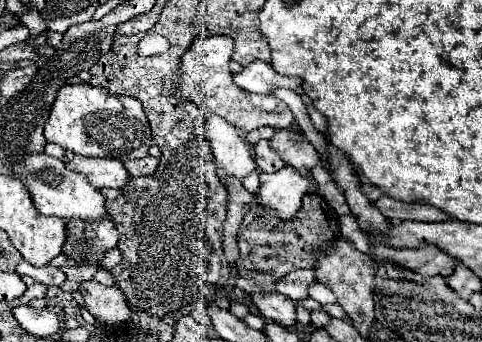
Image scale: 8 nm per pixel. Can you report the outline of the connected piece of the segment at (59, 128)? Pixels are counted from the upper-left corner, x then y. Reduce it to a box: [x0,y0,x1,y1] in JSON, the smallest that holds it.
[45,85,153,159]

